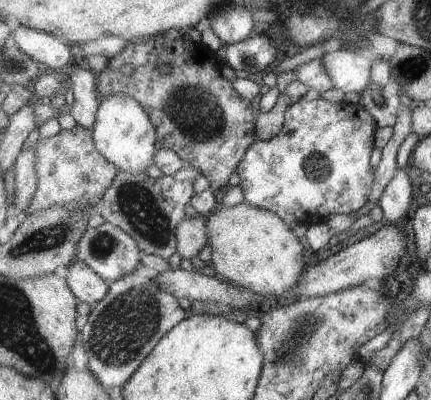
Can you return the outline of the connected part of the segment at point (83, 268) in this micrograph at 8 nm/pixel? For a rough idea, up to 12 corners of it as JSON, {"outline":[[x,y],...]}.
{"outline":[[74,261],[67,284],[93,308],[109,283],[87,263]]}

